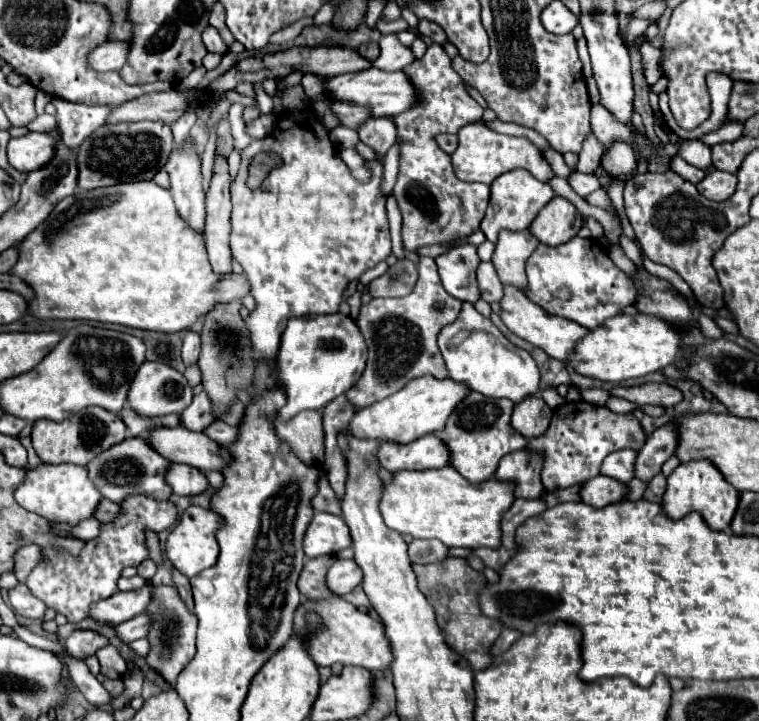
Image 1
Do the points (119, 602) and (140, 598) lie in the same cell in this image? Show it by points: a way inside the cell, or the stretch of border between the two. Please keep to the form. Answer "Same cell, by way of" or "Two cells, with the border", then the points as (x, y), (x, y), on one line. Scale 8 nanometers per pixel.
Same cell, by way of (130, 602)

